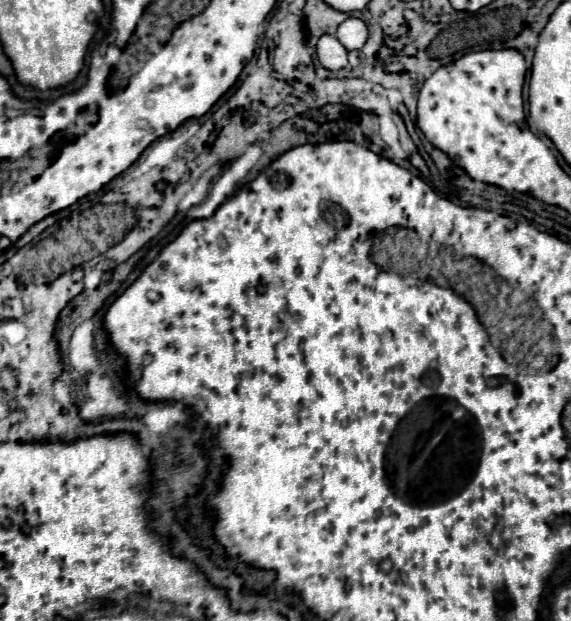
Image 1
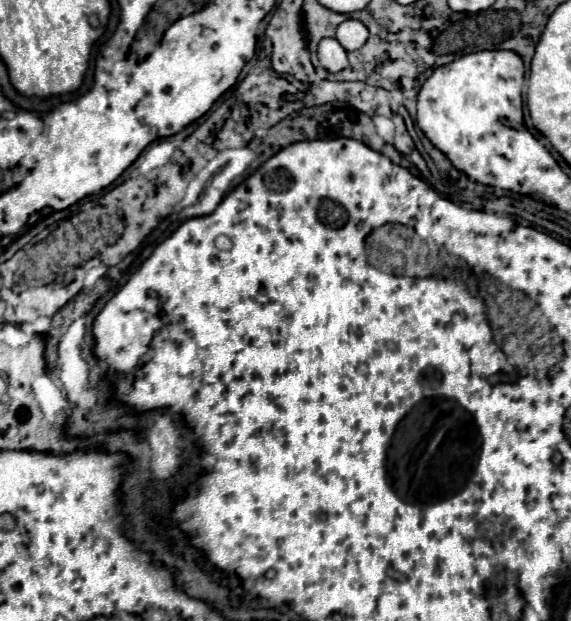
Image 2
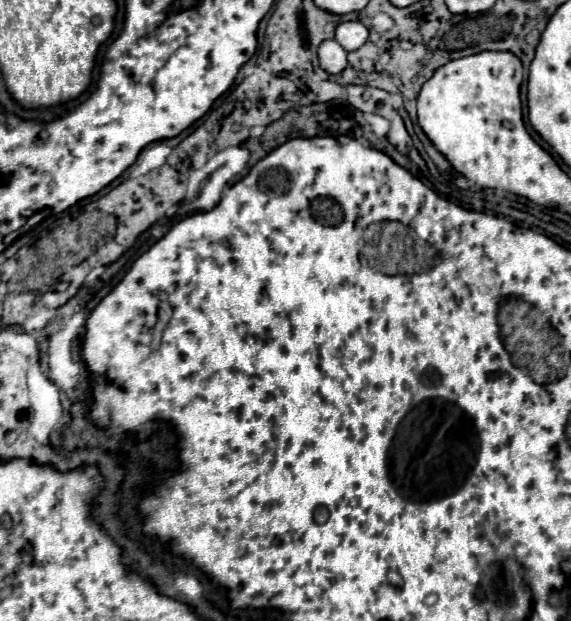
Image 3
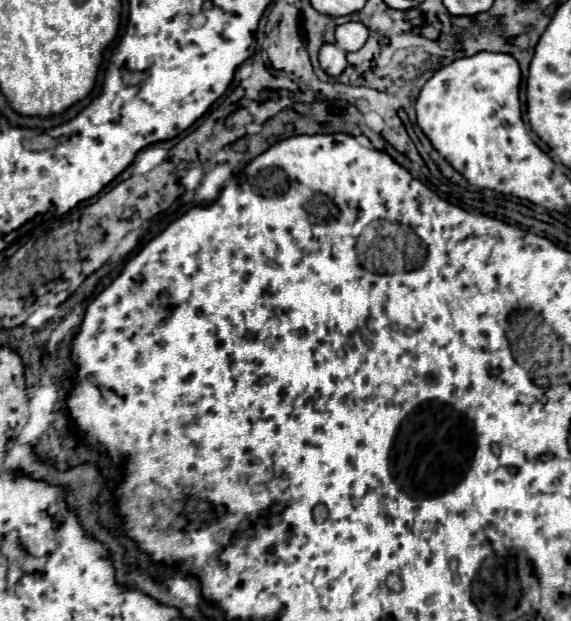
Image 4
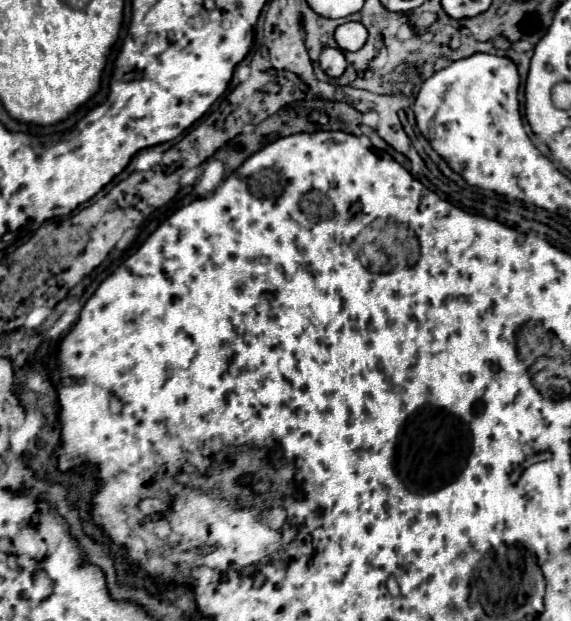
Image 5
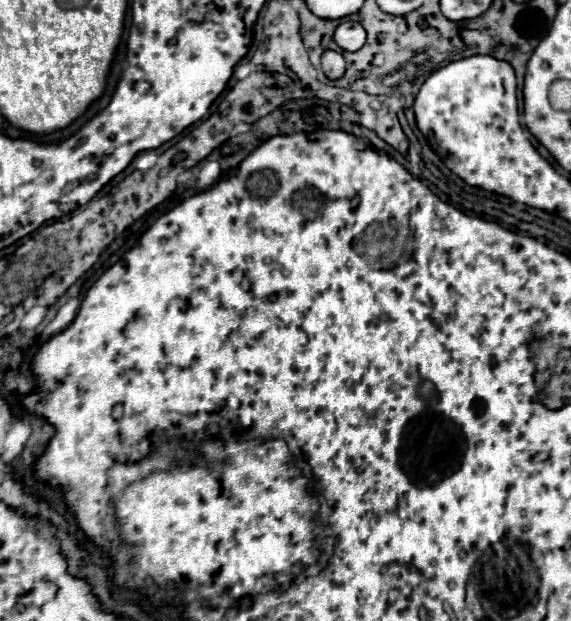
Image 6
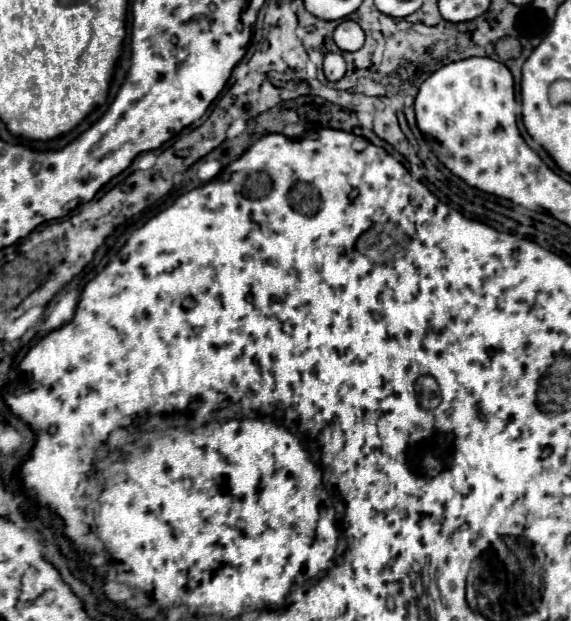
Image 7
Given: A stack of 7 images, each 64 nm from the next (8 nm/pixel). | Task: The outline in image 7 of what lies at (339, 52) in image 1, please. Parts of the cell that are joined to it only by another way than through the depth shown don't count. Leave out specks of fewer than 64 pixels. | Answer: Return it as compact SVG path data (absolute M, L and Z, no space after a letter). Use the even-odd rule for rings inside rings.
M326 54L324 56L324 76L330 80L330 82L336 82L340 80L342 76L346 74L346 62L340 54Z

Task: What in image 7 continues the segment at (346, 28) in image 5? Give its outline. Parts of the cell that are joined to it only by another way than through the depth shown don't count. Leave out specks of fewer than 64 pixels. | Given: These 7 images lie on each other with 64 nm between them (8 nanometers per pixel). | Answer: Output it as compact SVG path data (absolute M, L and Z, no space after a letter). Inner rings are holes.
M352 20L342 22L342 24L338 24L338 28L334 32L334 42L336 42L336 46L340 50L356 52L364 44L364 30L356 22L352 22Z

